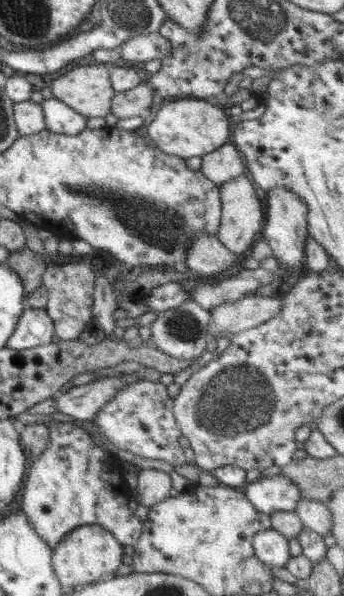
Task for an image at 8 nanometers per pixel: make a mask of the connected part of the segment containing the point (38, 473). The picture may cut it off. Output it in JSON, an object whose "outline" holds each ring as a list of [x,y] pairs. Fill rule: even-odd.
{"outline":[[[51,423],[48,431],[48,445],[40,456],[33,458],[21,491],[21,510],[29,524],[51,550],[64,535],[81,525],[102,526],[123,547],[133,547],[144,526],[127,505],[133,498],[133,489],[124,477],[127,470],[109,451],[97,446],[87,431],[73,423]]]}

